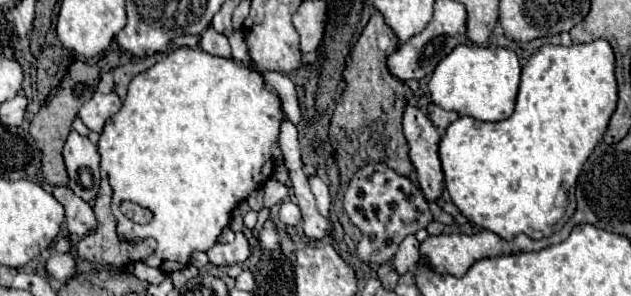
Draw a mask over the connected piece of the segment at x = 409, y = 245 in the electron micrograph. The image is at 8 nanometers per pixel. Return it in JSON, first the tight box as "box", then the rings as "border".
{"box":[394,236,420,274],"border":[[[406,236],[394,256],[394,268],[398,274],[404,274],[416,266],[420,260],[420,242],[414,236]]]}

